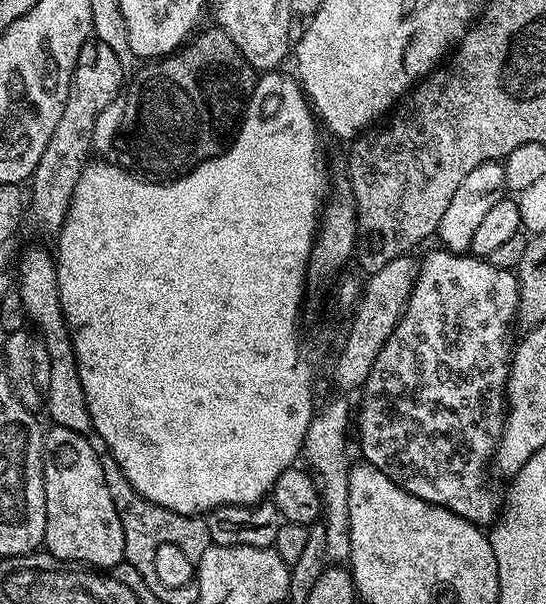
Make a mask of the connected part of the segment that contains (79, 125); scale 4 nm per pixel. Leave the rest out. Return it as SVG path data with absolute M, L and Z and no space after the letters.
M90 37L81 47L81 52L78 56L77 63L74 67L74 73L70 79L69 95L65 101L65 108L62 112L62 117L57 128L53 131L53 136L50 139L49 146L45 149L41 159L38 161L38 166L31 176L31 193L29 189L29 202L27 209L29 219L35 223L36 227L45 233L56 234L61 226L63 226L65 215L68 213L68 208L71 205L73 191L76 190L77 180L80 179L81 171L87 164L89 156L87 151L91 149L91 133L96 125L97 115L103 110L112 108L116 101L115 99L122 94L125 77L123 81L123 73L125 67L117 55L105 43L96 37Z

